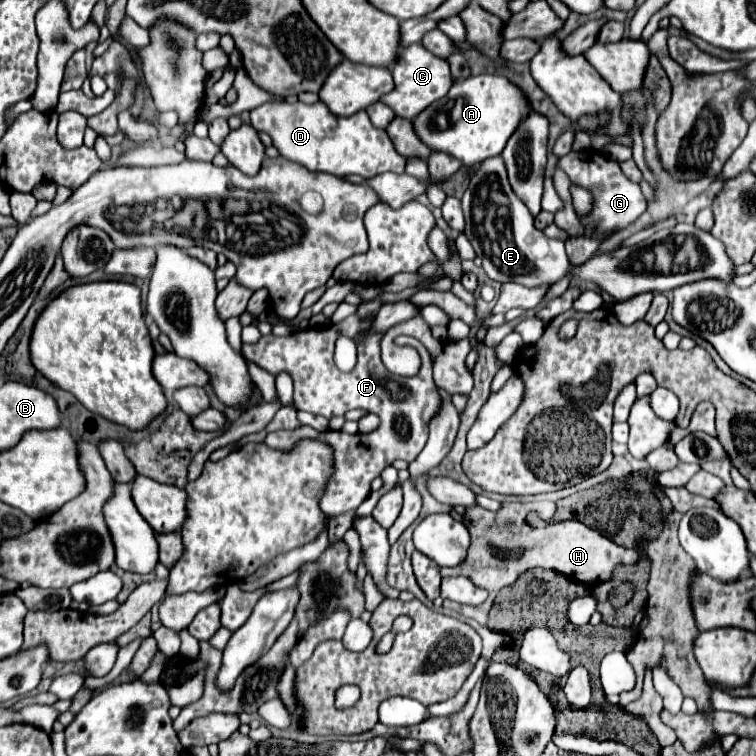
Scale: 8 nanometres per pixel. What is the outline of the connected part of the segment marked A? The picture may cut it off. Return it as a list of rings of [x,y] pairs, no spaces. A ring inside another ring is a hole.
[[[477,75],[453,83],[443,99],[431,103],[419,113],[419,117],[411,119],[411,123],[417,137],[431,151],[447,153],[463,165],[477,165],[479,161],[503,151],[525,109],[523,91],[505,75]]]

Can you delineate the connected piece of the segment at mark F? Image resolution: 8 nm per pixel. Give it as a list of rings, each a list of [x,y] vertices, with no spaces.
[[[345,319],[339,325],[329,325],[327,329],[307,329],[303,333],[293,333],[289,337],[267,335],[261,337],[255,345],[243,345],[243,355],[249,361],[255,361],[265,371],[289,371],[293,375],[295,385],[295,407],[303,411],[311,411],[317,415],[343,415],[349,409],[365,409],[375,413],[381,423],[377,431],[371,433],[355,433],[355,435],[337,435],[333,429],[317,431],[313,427],[301,425],[291,431],[273,431],[267,433],[265,443],[273,449],[289,449],[299,437],[315,437],[319,441],[327,441],[335,447],[335,477],[331,477],[331,485],[327,485],[327,493],[323,495],[321,509],[329,517],[343,515],[347,511],[355,511],[371,493],[371,481],[381,475],[381,471],[391,465],[395,459],[405,459],[411,463],[423,449],[427,441],[427,431],[431,419],[439,413],[443,399],[439,387],[433,381],[431,359],[423,343],[413,337],[397,337],[397,345],[411,345],[421,355],[421,369],[415,377],[399,377],[387,373],[379,357],[379,337],[367,337],[357,347],[357,367],[351,373],[341,373],[333,363],[333,345],[337,331],[355,337],[359,329],[367,329],[369,323],[359,319]]]

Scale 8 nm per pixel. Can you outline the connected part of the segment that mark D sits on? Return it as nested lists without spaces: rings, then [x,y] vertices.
[[[300,101],[296,103],[263,103],[251,109],[251,125],[257,131],[271,135],[273,145],[279,153],[299,163],[311,171],[325,171],[337,177],[345,175],[361,175],[361,177],[375,177],[375,173],[405,173],[405,163],[383,129],[377,129],[367,119],[365,111],[359,111],[347,119],[334,115],[328,107],[318,101],[307,105]]]

